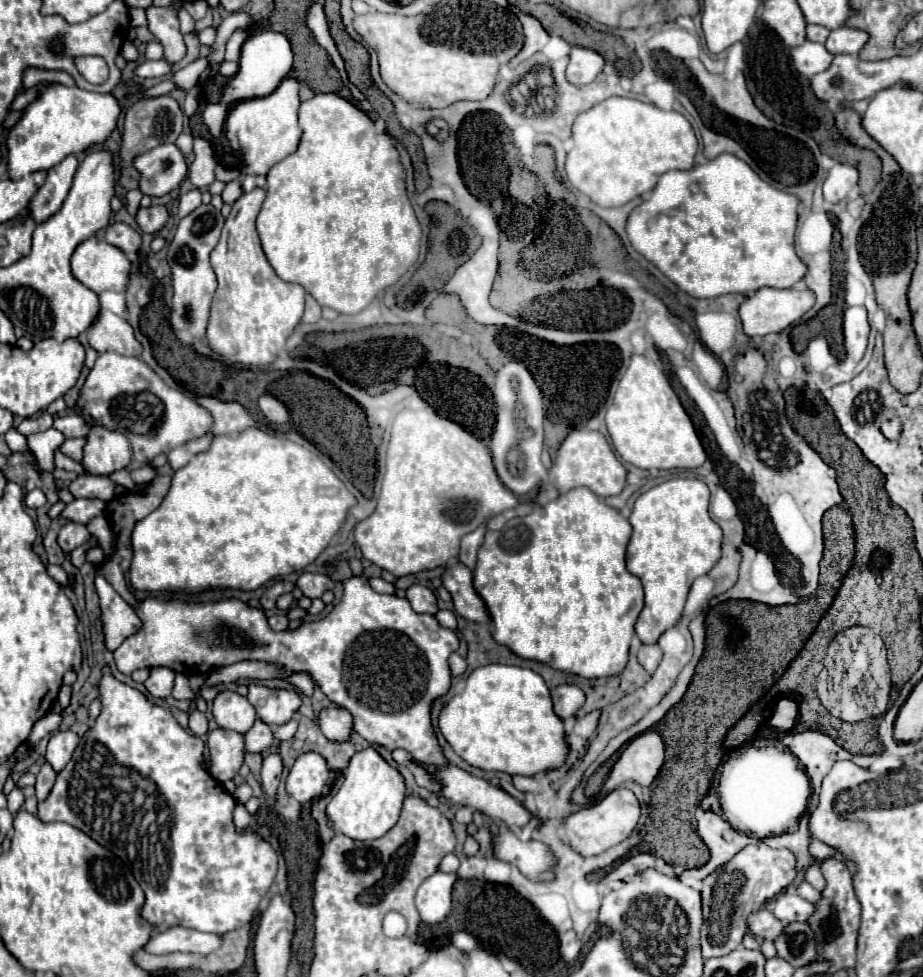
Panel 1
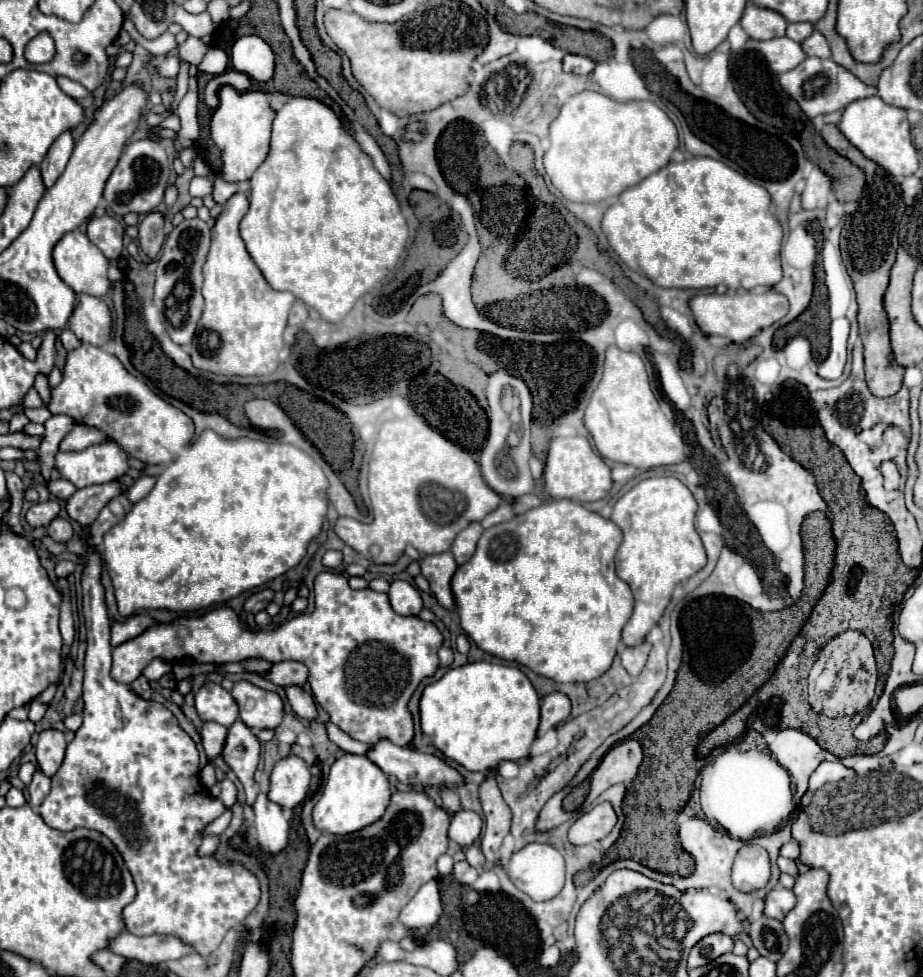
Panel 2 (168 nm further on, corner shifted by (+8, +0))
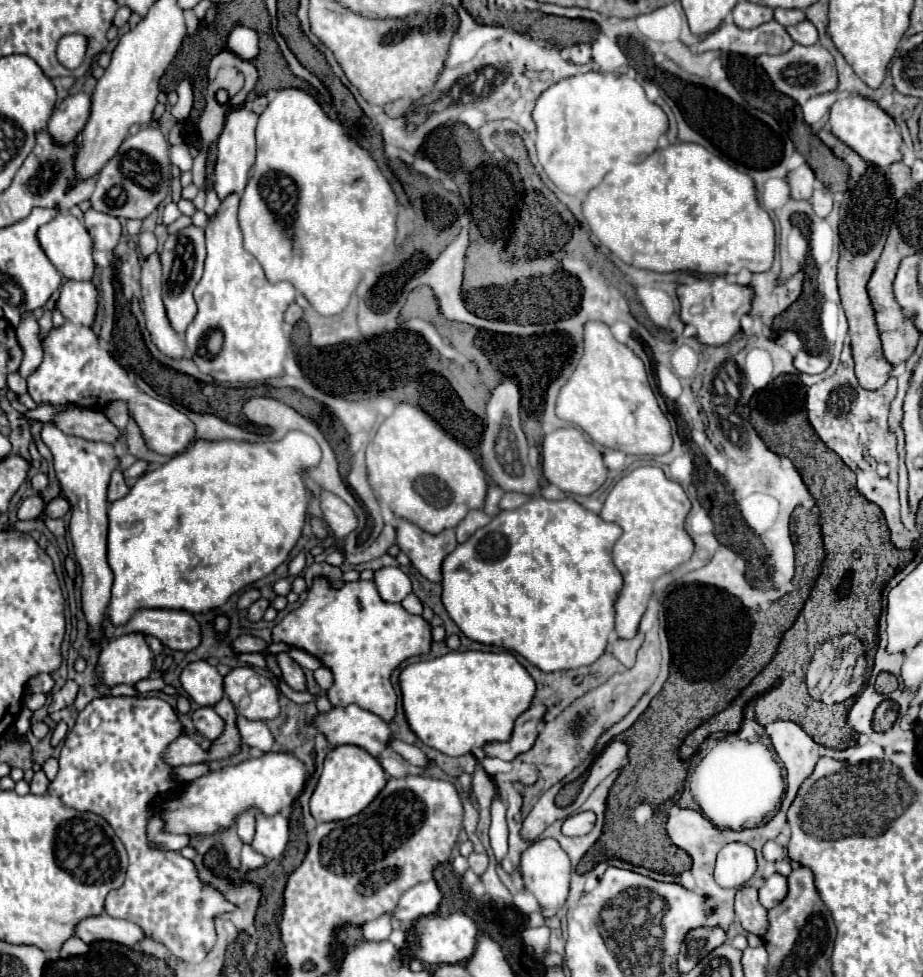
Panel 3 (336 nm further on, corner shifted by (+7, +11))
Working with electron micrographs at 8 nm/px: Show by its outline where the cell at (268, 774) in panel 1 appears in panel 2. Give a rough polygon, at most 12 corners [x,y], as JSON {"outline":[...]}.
{"outline":[[259,794],[253,812],[261,850],[279,854],[289,820]]}

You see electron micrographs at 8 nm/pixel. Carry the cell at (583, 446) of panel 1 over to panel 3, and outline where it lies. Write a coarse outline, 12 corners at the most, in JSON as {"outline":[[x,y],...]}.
{"outline":[[576,427],[542,443],[542,471],[566,493],[608,477],[602,453]]}

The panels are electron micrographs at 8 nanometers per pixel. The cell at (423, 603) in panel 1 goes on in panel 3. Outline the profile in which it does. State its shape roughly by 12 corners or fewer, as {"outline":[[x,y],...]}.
{"outline":[[398,567],[378,569],[374,583],[380,597],[402,603],[412,591],[408,575]]}

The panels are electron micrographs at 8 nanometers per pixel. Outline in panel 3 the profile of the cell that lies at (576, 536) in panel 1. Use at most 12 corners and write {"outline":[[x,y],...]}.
{"outline":[[572,497],[502,511],[442,565],[466,637],[592,665],[622,529]]}

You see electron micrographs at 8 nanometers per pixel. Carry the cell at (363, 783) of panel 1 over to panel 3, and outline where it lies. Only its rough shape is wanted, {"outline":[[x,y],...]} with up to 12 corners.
{"outline":[[338,745],[310,797],[318,823],[354,817],[388,779],[358,745]]}

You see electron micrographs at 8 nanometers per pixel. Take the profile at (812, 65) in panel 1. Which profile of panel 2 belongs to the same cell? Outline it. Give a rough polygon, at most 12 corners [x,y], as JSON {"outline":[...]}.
{"outline":[[787,36],[747,40],[743,50],[759,52],[775,74],[805,60]]}

